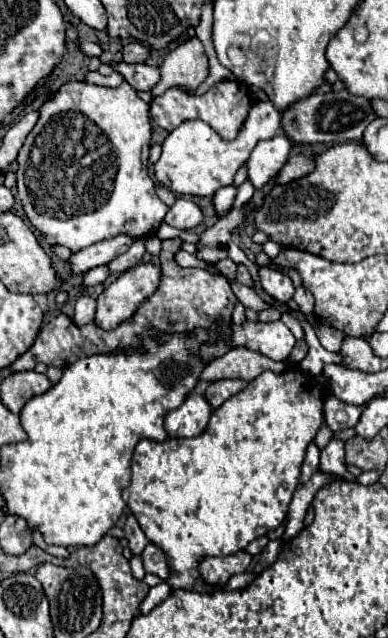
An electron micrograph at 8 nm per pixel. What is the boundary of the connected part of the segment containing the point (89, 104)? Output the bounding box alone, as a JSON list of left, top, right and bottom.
[18,81,170,251]

